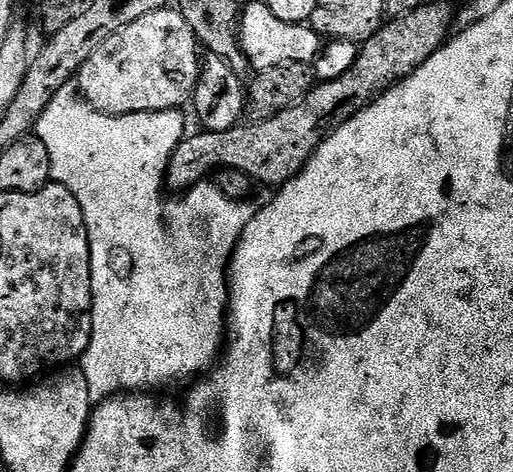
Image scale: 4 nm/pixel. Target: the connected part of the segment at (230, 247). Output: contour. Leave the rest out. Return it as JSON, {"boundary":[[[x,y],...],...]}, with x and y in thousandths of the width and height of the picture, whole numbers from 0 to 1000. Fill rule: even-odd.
{"boundary":[[[140,178],[123,182],[117,193],[107,201],[107,210],[99,210],[99,218],[80,239],[80,250],[72,256],[68,267],[68,288],[80,297],[84,311],[92,316],[92,328],[99,337],[99,375],[109,390],[131,396],[131,405],[138,405],[138,413],[146,413],[146,422],[154,422],[154,439],[162,447],[162,464],[170,472],[170,506],[173,508],[173,521],[177,523],[177,625],[181,627],[181,650],[177,676],[177,693],[181,699],[173,703],[173,725],[166,737],[166,748],[154,758],[154,786],[170,803],[170,820],[173,822],[173,847],[181,854],[195,854],[207,850],[212,841],[218,841],[238,828],[306,828],[298,824],[314,824],[320,816],[337,816],[343,807],[363,807],[363,811],[374,809],[378,803],[390,801],[394,794],[407,788],[417,773],[423,771],[433,746],[435,733],[442,722],[442,665],[446,659],[446,555],[456,551],[462,519],[466,506],[476,502],[481,472],[493,466],[495,445],[483,443],[483,432],[464,430],[442,422],[435,405],[427,405],[427,396],[419,388],[394,388],[378,392],[376,398],[361,403],[357,413],[329,413],[326,415],[322,403],[322,364],[329,352],[329,339],[333,328],[345,316],[345,305],[365,288],[365,273],[361,273],[361,248],[359,237],[353,231],[327,231],[316,239],[257,239],[255,244],[209,244],[207,239],[187,239],[187,235],[166,220],[156,195]]]}

